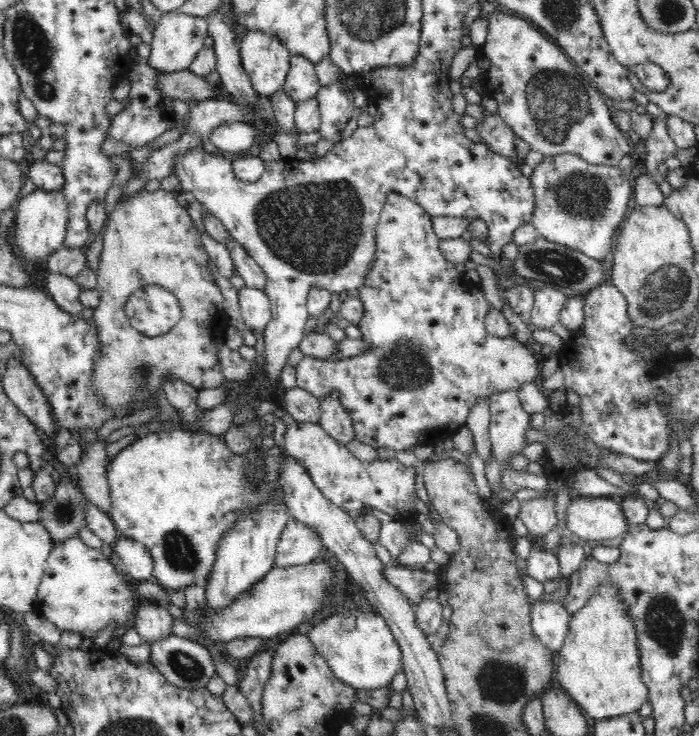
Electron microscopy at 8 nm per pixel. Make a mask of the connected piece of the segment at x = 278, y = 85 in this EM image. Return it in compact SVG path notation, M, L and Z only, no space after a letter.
M248 29L240 44L240 56L252 87L263 99L283 89L291 53L276 36Z

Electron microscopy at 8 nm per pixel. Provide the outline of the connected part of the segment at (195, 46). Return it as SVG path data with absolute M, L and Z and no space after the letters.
M180 10L164 13L159 26L153 32L152 51L147 65L161 74L189 70L198 52L207 46L208 28L204 17L180 13Z

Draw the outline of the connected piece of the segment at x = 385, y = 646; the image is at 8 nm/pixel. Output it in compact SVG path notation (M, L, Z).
M374 610L356 616L354 630L342 630L342 620L330 618L320 626L306 630L310 642L322 658L326 659L336 678L355 689L386 688L392 678L403 670L402 651L386 620Z

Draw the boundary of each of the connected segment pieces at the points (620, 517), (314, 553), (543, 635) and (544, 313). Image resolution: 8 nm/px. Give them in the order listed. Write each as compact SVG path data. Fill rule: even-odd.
M612 497L572 498L566 510L566 525L586 542L624 537L631 531L620 501Z
M293 518L288 520L280 536L274 564L276 568L311 564L323 554L324 543L318 530L310 529L310 526Z
M535 600L532 604L531 626L538 640L552 652L558 652L566 640L572 616L560 601Z
M548 285L534 288L534 306L531 312L530 322L538 330L552 330L562 338L563 342L570 341L574 331L566 329L560 323L560 310L564 308L568 295L561 289Z

